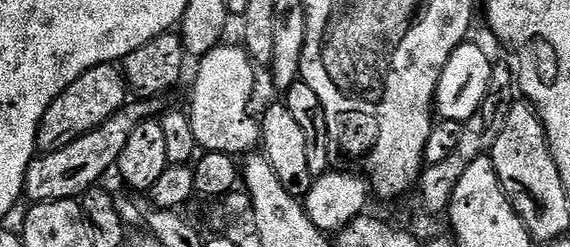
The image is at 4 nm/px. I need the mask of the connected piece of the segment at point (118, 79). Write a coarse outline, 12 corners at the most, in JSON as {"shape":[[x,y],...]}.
{"shape":[[116,64],[86,70],[40,119],[36,147],[62,150],[129,99]]}

